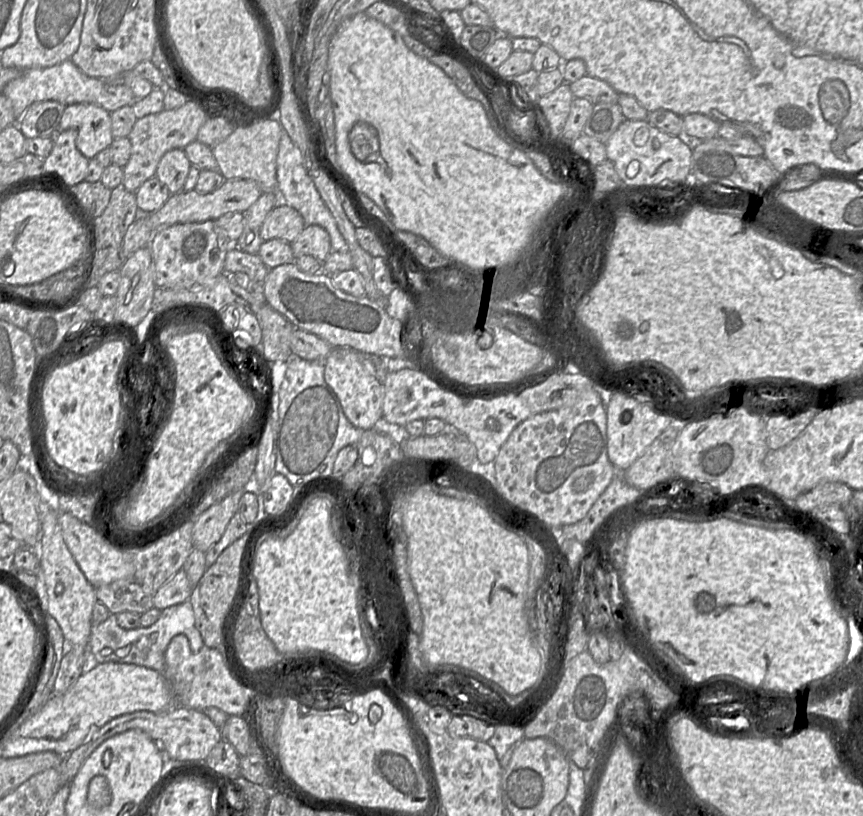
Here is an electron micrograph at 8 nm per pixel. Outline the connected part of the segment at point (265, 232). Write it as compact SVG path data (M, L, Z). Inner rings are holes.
M280 202L266 216L260 237L263 241L281 239L293 242L306 226L302 215L293 207Z

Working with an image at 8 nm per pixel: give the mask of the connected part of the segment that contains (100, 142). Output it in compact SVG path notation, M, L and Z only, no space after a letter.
M89 104L67 105L60 119L58 131L77 131L76 147L88 159L93 159L113 141L110 112Z

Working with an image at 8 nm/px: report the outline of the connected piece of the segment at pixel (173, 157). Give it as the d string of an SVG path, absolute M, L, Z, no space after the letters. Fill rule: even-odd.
M173 149L163 155L155 176L171 194L176 194L183 190L191 165L184 149Z

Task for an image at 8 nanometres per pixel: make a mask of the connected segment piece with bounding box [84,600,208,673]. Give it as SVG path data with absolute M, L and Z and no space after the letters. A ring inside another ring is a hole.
M189 600L162 610L159 619L149 627L124 629L118 625L116 614L110 614L105 621L92 626L84 672L99 663L118 662L135 664L164 673L165 651L172 638L179 634L188 638L193 652L208 650L195 627L193 607Z

